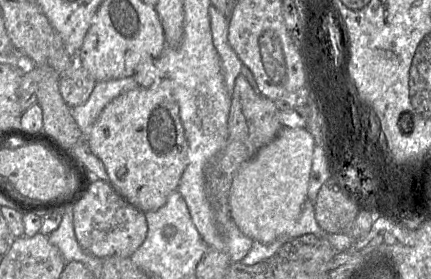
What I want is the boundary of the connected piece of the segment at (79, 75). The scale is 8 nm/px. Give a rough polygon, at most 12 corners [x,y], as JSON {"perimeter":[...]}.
{"perimeter":[[76,61],[60,74],[70,108],[85,103],[96,81]]}

